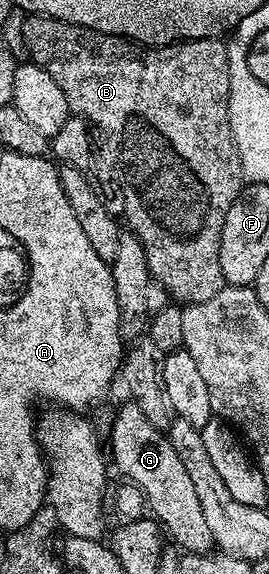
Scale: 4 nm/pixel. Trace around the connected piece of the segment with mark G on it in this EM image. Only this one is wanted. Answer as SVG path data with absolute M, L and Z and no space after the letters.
M126 401L114 415L108 455L113 466L115 463L142 490L147 505L154 510L151 511L153 518L162 524L169 538L171 535L179 543L177 546L183 552L205 555L215 550L212 528L204 517L200 500L196 498L196 488L192 485L192 477L188 477L188 469L184 469L184 461L180 461L176 449L172 449L169 438L159 427L152 425L148 417L144 417L144 409L133 401Z

